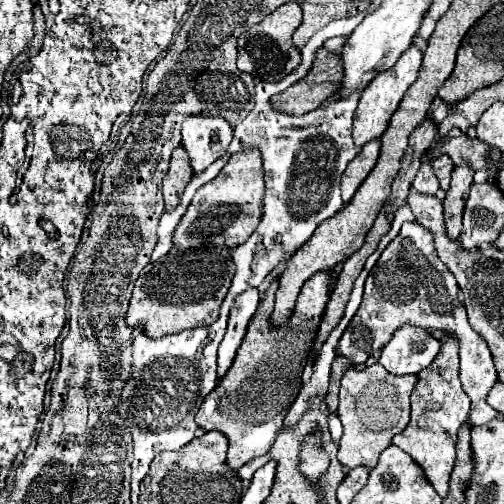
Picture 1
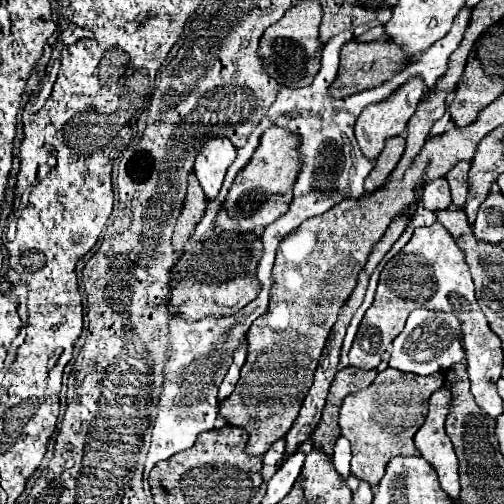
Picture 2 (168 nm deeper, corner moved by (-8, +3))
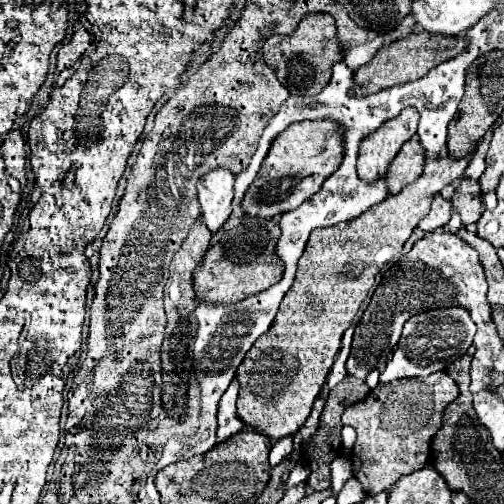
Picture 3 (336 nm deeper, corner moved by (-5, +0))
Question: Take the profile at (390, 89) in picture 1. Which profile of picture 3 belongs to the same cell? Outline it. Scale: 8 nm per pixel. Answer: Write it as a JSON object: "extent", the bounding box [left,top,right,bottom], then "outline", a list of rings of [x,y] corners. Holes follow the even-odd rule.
{"extent":[359,106,417,182],"outline":[[[407,106],[405,110],[401,110],[399,116],[387,120],[375,132],[365,136],[359,144],[359,176],[367,182],[383,178],[393,154],[397,154],[397,150],[417,132],[417,122],[417,108]]]}

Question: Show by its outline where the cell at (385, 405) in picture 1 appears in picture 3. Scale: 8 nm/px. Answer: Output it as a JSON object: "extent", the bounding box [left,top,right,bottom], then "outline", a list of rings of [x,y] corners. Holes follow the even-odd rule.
{"extent":[343,372,459,494],"outline":[[[447,372],[427,378],[401,378],[389,384],[377,384],[363,402],[343,412],[343,424],[353,426],[357,442],[353,446],[353,476],[361,482],[365,494],[387,490],[401,474],[411,474],[427,466],[429,442],[441,428],[443,408],[457,398],[459,390]]]}

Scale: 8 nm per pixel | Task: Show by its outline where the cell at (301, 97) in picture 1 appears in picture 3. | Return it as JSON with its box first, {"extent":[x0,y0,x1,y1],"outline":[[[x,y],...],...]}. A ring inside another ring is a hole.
{"extent":[353,32,467,94],"outline":[[[413,32],[389,46],[383,46],[381,50],[377,50],[377,54],[373,56],[371,62],[367,62],[365,66],[359,66],[353,74],[355,84],[363,90],[365,94],[373,94],[397,84],[405,84],[411,80],[417,80],[421,76],[425,76],[433,66],[439,66],[441,62],[457,56],[463,48],[467,46],[467,42],[463,38],[437,38],[435,34],[425,34],[425,32]]]}

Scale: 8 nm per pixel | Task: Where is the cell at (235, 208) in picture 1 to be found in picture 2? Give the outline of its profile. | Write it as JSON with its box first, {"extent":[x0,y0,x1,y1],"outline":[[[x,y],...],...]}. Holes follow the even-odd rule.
{"extent":[216,127,302,231],"outline":[[[270,127],[262,135],[260,145],[248,167],[236,177],[228,193],[228,203],[222,207],[216,225],[234,231],[254,231],[258,227],[270,225],[280,215],[284,215],[284,211],[288,211],[288,203],[292,203],[292,187],[296,175],[302,169],[302,157],[298,153],[298,147],[298,135],[292,135],[290,131],[284,131],[280,127]]]}

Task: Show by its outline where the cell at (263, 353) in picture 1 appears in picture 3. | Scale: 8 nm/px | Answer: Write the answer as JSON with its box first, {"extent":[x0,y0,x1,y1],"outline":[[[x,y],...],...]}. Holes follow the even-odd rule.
{"extent":[237,146,477,442],"outline":[[[477,146],[463,158],[451,158],[449,154],[425,158],[423,174],[399,194],[387,196],[349,222],[313,230],[297,262],[295,282],[283,296],[271,328],[257,338],[237,370],[241,382],[237,416],[247,426],[277,442],[293,436],[305,424],[333,366],[341,336],[359,312],[377,272],[403,248],[413,228],[425,218],[433,194],[463,176],[475,150]]]}

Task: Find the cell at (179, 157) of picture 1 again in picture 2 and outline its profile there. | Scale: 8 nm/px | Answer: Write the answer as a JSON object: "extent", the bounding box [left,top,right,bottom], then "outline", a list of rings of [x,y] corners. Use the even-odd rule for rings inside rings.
{"extent":[172,173,208,253],"outline":[[[192,173],[190,179],[188,179],[188,195],[186,195],[186,201],[184,201],[184,207],[182,207],[182,213],[178,217],[178,223],[176,223],[176,229],[174,229],[174,237],[172,237],[174,253],[180,253],[184,249],[184,243],[192,237],[196,225],[204,217],[206,203],[208,201],[204,197],[204,191],[202,191],[196,175]]]}

